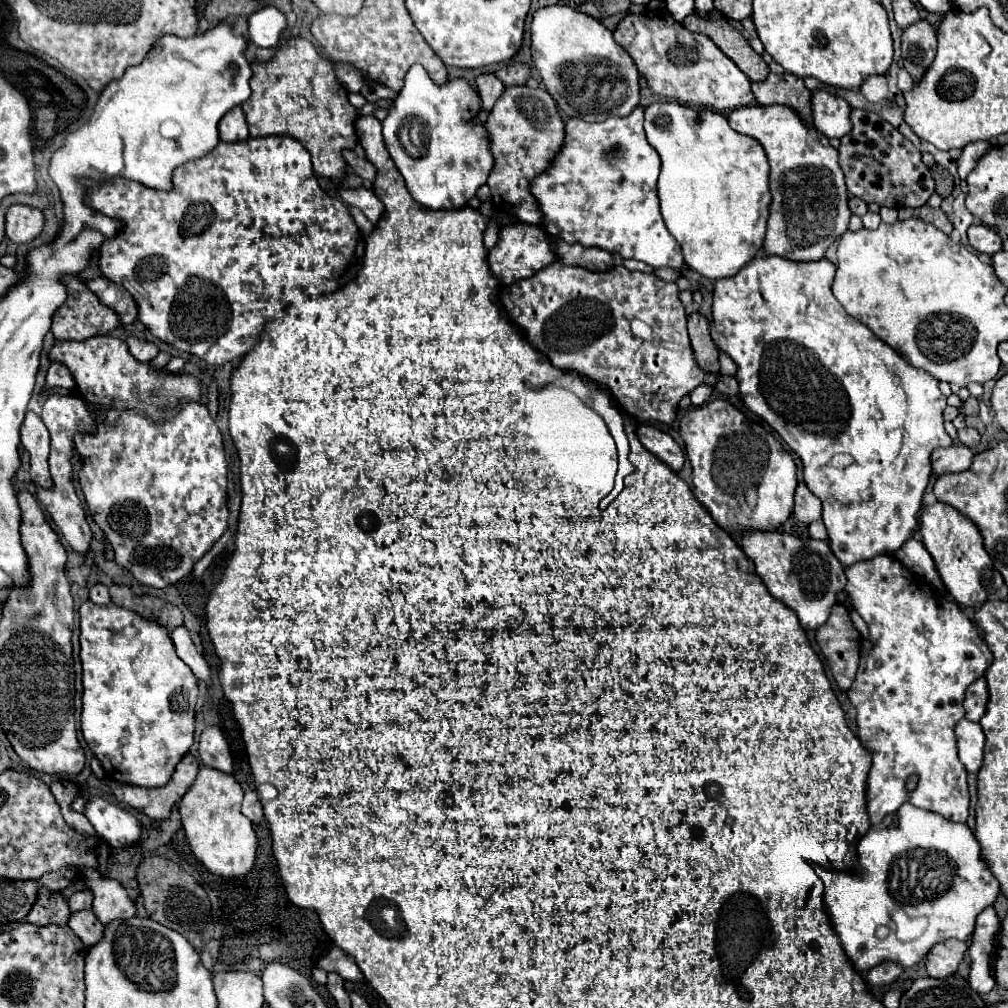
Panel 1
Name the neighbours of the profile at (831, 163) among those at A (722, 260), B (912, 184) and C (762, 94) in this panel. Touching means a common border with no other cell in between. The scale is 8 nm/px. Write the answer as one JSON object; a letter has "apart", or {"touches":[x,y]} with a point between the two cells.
{"A":{"touches":[769,170]},"B":{"touches":[842,172]},"C":{"touches":[788,106]}}

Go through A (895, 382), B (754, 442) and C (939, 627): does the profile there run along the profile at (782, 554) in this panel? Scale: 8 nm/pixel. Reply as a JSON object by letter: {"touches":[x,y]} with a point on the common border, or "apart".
{"A":{"touches":[835,556]},"B":{"touches":[759,530]},"C":{"touches":[845,578]}}

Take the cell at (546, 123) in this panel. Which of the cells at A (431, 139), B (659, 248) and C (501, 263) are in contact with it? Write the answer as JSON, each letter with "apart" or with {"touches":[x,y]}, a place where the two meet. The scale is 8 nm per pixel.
{"A":{"touches":[490,151]},"B":{"touches":[543,172]},"C":{"touches":[531,224]}}

